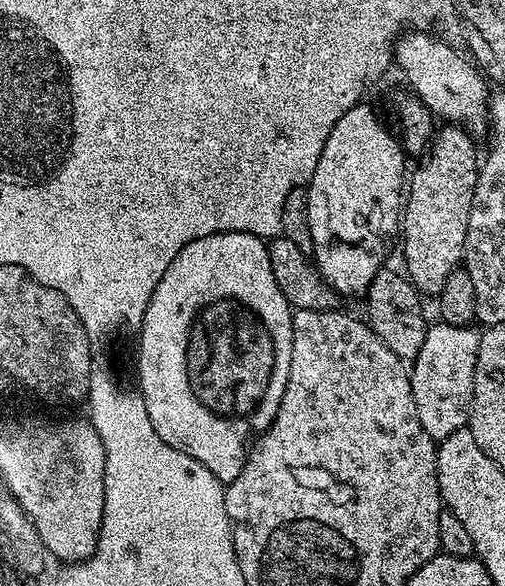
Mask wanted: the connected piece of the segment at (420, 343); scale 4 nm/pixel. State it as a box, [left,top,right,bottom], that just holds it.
[364,267,428,363]

